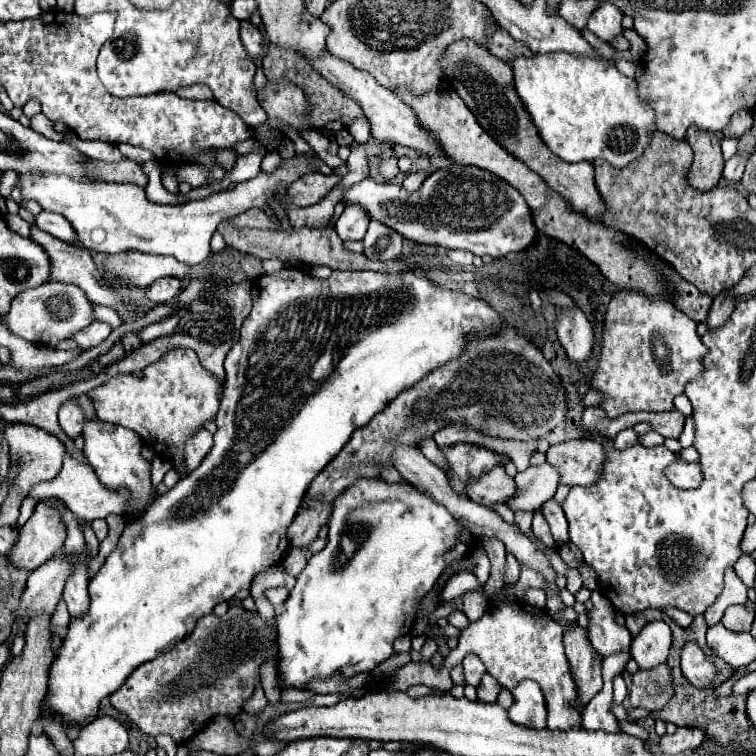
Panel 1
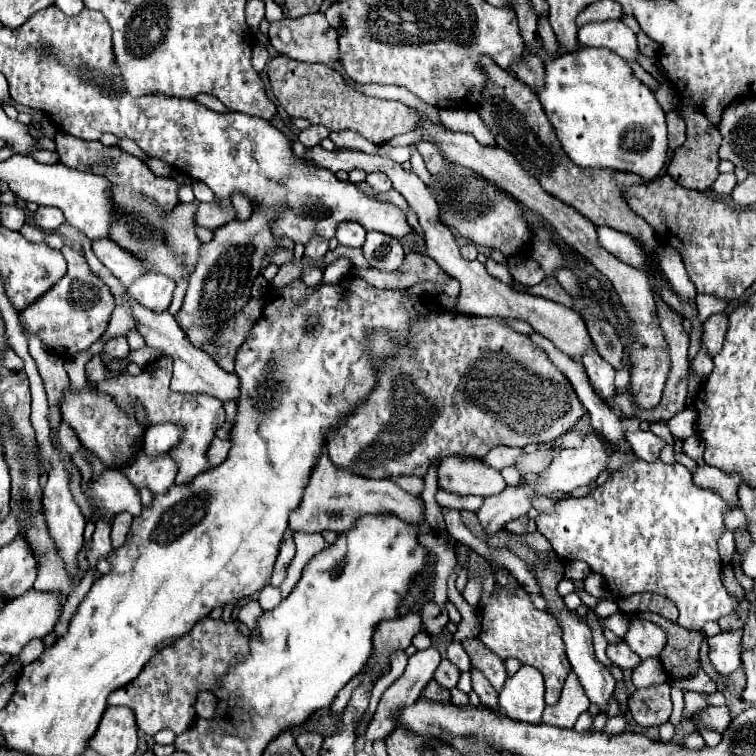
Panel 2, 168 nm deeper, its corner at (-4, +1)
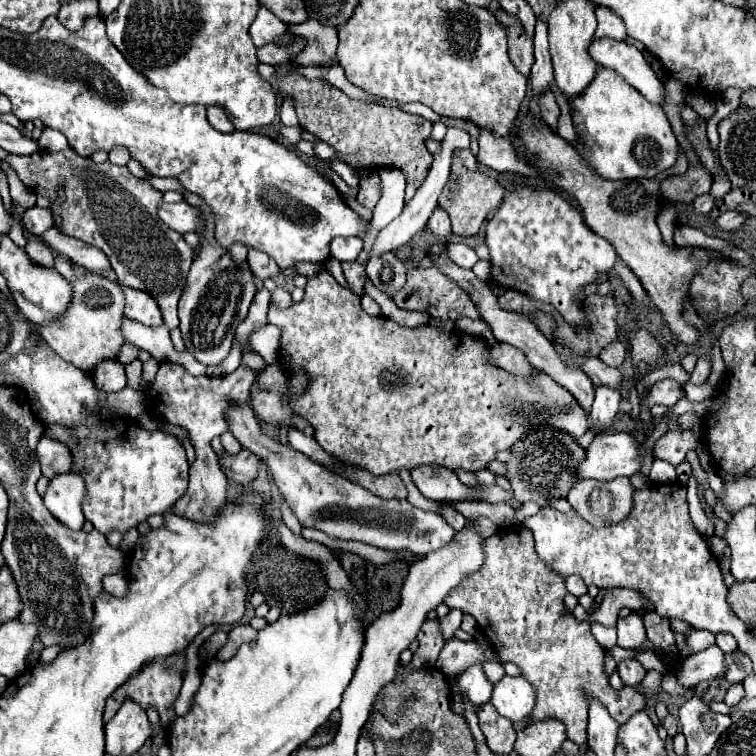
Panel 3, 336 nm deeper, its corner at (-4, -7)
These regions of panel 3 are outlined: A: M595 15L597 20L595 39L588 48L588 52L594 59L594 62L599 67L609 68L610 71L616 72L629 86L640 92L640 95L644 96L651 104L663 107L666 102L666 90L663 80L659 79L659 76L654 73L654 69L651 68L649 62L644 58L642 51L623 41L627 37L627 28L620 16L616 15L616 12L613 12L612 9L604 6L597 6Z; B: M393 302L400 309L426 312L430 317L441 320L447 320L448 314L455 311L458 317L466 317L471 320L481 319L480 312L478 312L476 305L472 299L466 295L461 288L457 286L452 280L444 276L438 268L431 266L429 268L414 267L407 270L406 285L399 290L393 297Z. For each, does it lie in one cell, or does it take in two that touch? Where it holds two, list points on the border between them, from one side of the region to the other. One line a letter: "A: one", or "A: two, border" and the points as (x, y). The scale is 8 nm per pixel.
A: two, border (595, 39), (609, 37), (622, 41)
B: one

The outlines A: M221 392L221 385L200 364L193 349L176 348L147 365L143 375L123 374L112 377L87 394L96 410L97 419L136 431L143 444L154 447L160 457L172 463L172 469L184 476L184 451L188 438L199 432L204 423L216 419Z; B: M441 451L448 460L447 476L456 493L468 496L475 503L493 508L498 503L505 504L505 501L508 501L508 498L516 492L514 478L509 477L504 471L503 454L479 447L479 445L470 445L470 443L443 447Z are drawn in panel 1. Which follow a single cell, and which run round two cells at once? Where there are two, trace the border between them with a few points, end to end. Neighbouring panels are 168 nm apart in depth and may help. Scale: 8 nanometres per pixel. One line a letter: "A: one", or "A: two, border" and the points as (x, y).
A: one
B: two, border (502, 465), (494, 464), (486, 472), (473, 477), (464, 486), (464, 491), (467, 495)

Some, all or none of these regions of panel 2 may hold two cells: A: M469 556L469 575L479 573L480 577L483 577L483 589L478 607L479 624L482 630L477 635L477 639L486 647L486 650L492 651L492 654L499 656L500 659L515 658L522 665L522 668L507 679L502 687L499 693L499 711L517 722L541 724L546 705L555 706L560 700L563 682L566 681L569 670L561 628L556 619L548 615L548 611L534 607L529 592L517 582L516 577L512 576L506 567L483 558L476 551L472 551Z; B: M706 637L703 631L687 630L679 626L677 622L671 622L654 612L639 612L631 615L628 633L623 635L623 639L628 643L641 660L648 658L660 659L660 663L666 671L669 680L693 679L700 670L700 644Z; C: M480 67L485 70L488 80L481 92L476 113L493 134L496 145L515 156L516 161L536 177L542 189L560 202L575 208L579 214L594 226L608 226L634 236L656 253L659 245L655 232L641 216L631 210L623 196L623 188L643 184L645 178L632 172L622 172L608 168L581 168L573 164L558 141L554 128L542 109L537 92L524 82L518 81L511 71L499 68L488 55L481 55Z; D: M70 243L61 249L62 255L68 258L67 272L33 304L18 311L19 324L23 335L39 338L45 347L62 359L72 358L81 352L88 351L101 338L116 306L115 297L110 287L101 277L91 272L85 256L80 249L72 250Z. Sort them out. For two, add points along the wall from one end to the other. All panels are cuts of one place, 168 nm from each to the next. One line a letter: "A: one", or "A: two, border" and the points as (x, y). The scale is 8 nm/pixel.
A: two, border (522, 666), (525, 664), (532, 665), (541, 674), (544, 683), (544, 702), (546, 704)
B: two, border (634, 616), (653, 620), (666, 633), (667, 641), (659, 653), (660, 658)
C: one
D: one

